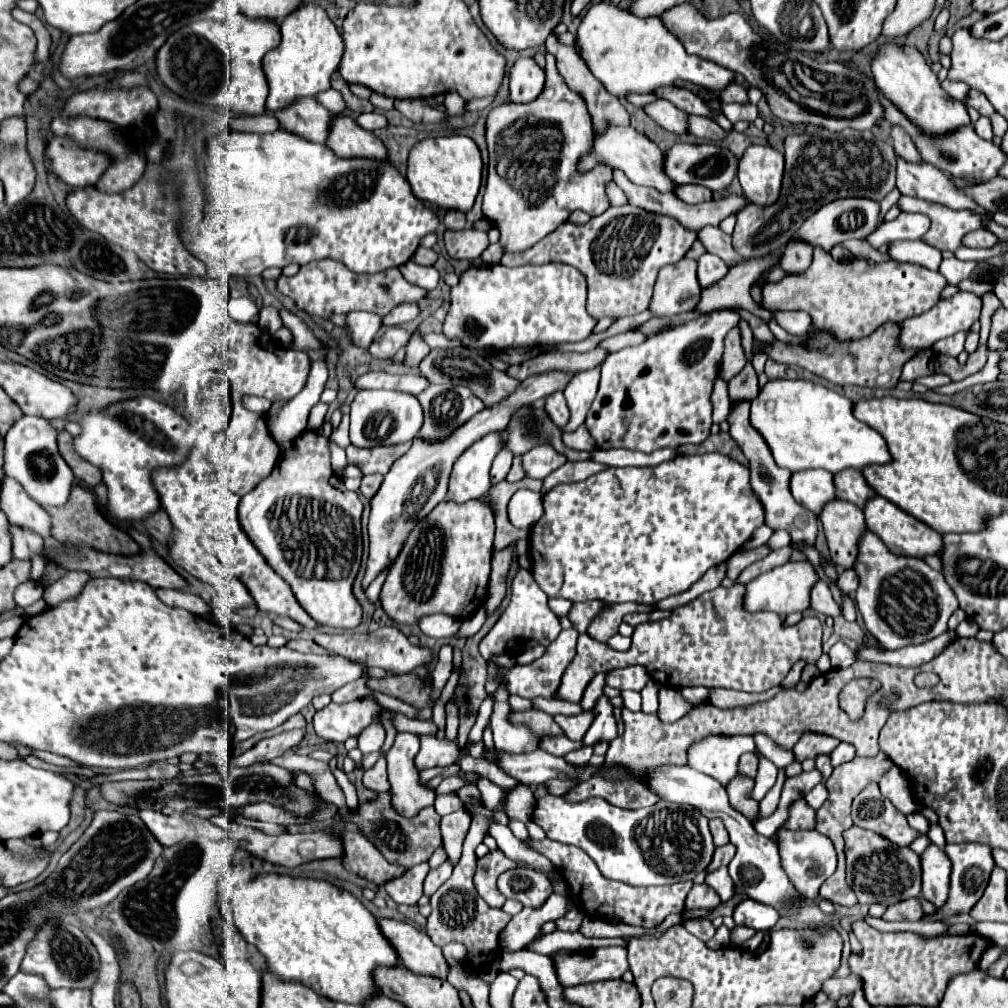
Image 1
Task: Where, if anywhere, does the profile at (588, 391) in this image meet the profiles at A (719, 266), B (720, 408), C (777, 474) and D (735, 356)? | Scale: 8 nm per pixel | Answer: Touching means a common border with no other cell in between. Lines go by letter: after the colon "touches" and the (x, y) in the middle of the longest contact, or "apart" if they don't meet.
A: apart
B: apart
C: apart
D: apart

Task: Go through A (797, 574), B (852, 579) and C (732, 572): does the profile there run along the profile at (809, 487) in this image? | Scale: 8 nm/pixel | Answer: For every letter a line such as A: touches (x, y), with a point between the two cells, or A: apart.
A: apart
B: apart
C: apart

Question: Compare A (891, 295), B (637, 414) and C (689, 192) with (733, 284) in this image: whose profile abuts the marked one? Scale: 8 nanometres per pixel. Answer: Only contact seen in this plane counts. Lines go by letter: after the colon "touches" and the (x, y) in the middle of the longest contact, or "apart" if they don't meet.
A: touches (766, 309)
B: touches (717, 309)
C: apart

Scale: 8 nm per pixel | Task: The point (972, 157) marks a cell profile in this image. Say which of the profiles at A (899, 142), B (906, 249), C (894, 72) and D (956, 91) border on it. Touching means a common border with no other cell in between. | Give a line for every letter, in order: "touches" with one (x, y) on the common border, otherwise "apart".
A: touches (910, 137)
B: apart
C: touches (915, 126)
D: apart

